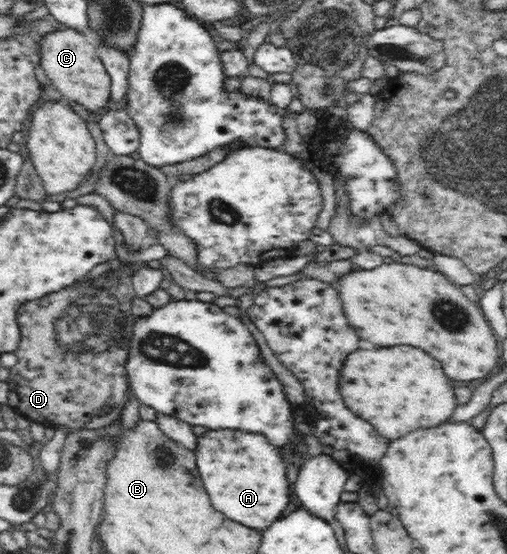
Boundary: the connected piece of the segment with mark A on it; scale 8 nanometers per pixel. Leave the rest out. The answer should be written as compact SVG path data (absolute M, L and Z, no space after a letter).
M207 430L197 437L197 447L194 450L203 485L211 497L213 507L225 513L229 519L260 531L267 529L271 523L277 521L289 505L289 481L285 475L288 475L290 470L285 469L285 461L279 449L273 449L274 445L269 445L269 443L270 441L263 435L241 430Z

